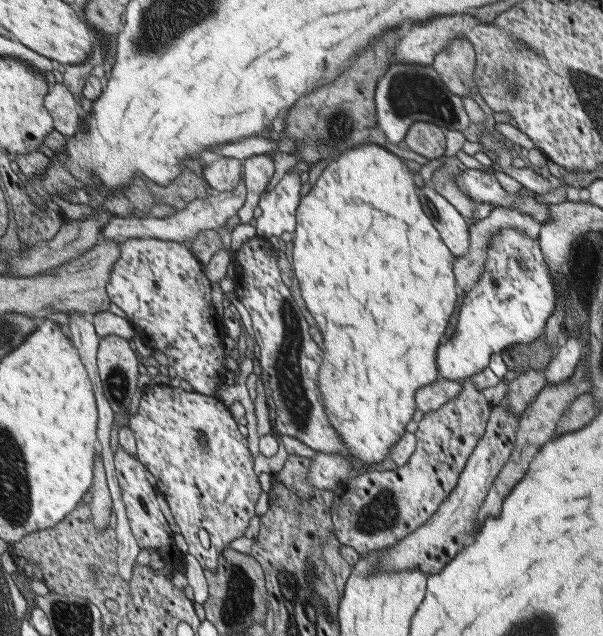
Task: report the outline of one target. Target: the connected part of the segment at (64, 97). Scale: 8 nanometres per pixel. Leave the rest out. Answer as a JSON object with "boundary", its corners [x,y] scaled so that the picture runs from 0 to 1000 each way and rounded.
{"boundary":[[[95,132],[76,154],[78,170],[93,184],[93,201],[106,214],[124,215],[141,179],[123,145],[108,132]]]}

